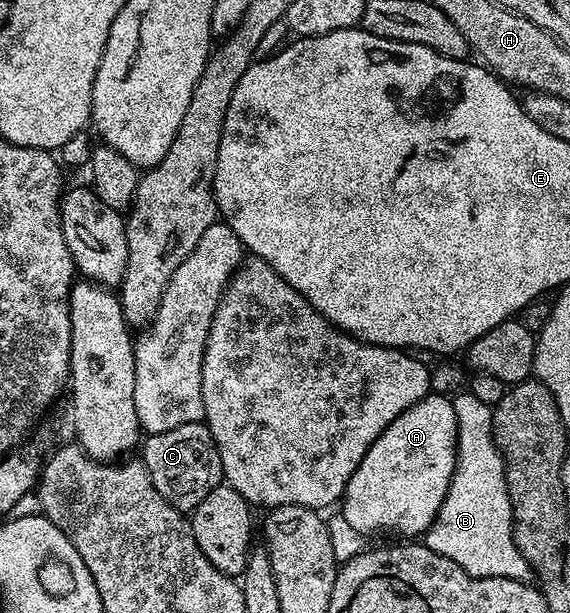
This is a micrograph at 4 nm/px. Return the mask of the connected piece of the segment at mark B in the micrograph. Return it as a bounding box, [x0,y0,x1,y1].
[425,390,533,581]

